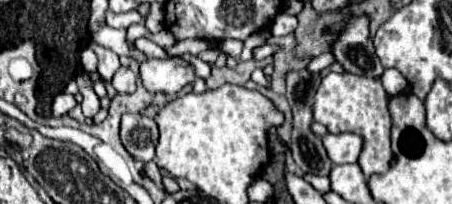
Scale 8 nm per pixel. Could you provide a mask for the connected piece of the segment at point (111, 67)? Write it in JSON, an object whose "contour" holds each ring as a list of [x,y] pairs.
{"contour":[[[91,42],[91,48],[93,48],[93,52],[95,52],[97,58],[99,58],[99,68],[97,68],[97,72],[99,72],[101,80],[103,80],[103,82],[111,82],[113,74],[115,74],[117,68],[121,66],[121,64],[119,64],[119,56],[115,56],[115,54],[109,52],[109,50],[103,50],[103,48],[97,46],[95,42]]]}

